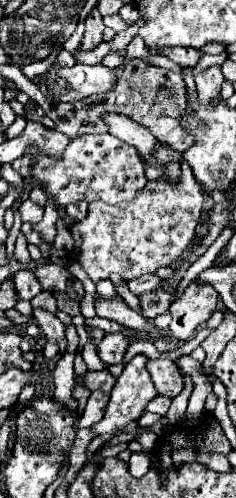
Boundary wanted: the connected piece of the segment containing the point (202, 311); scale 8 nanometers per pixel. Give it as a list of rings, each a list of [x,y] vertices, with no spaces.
[[[198,277],[192,279],[190,285],[180,295],[180,299],[174,301],[170,309],[172,323],[168,329],[172,337],[178,341],[188,341],[194,335],[196,327],[204,325],[216,309],[218,309],[216,289],[212,285],[202,285]]]

